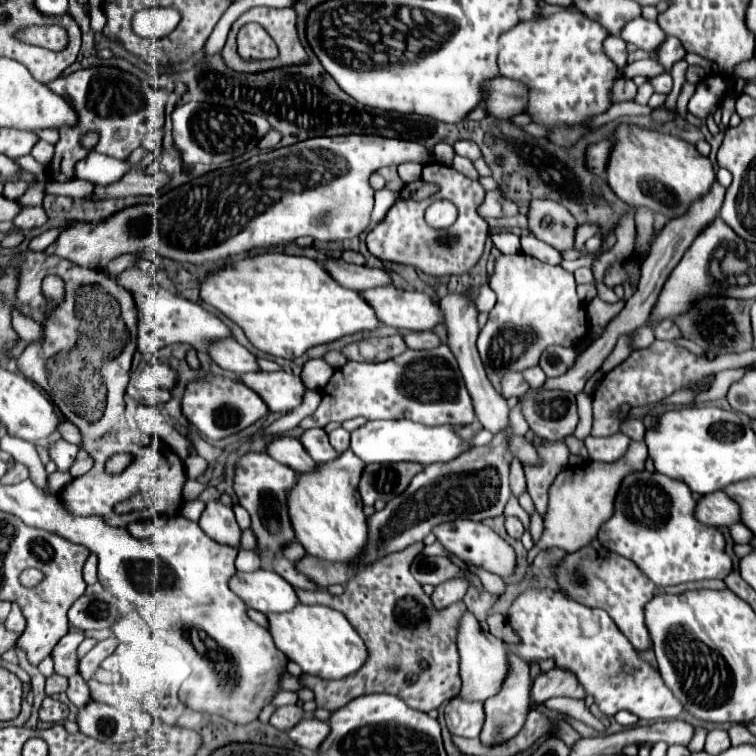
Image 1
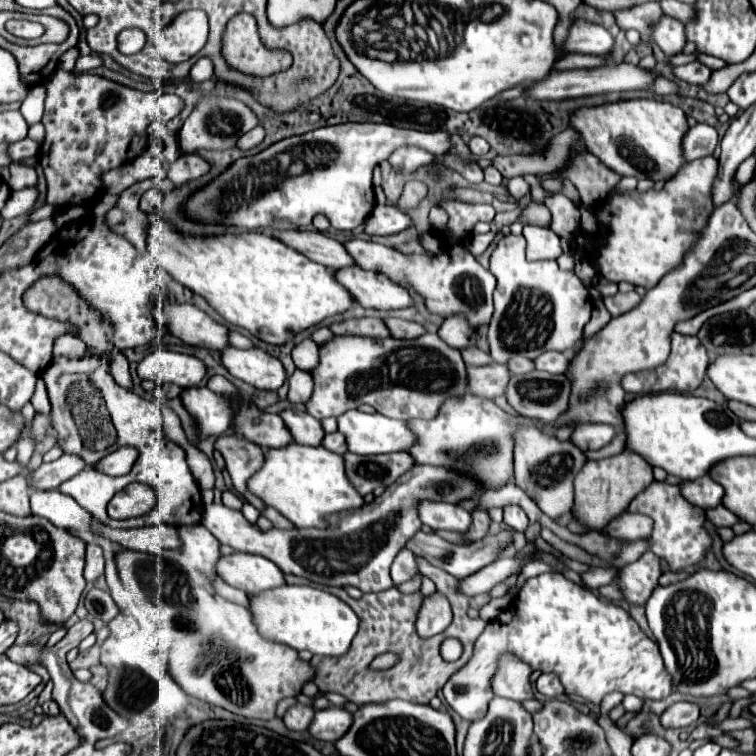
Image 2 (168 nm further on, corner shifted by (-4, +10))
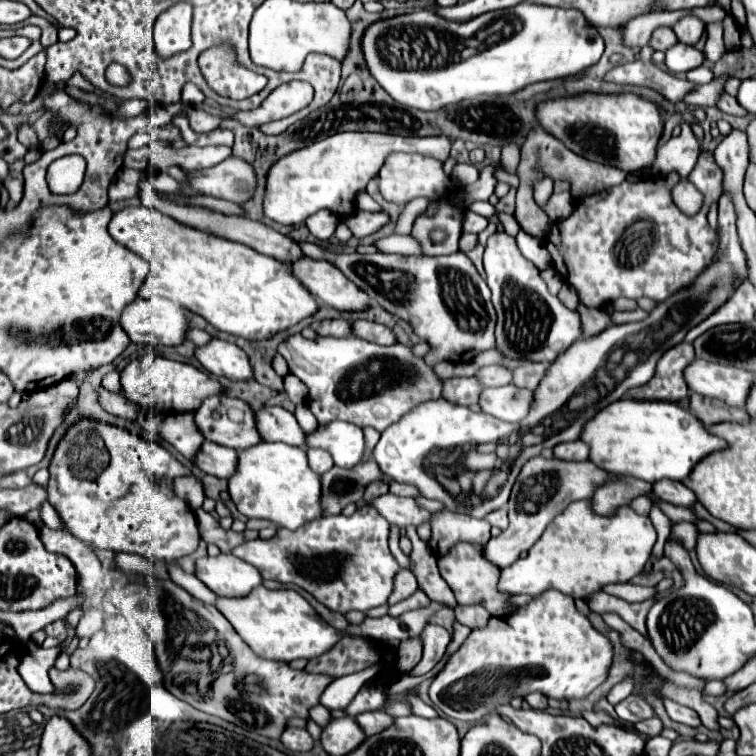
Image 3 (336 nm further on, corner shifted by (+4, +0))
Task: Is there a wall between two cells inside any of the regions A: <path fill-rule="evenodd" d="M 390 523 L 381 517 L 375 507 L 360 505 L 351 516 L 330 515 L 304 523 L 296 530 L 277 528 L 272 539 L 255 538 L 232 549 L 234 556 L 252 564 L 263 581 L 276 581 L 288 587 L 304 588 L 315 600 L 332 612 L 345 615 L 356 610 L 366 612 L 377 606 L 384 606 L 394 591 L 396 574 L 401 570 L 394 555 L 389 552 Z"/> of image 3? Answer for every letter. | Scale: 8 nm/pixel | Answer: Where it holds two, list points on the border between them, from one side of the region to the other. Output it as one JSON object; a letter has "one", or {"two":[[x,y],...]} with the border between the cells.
{"A":"one"}

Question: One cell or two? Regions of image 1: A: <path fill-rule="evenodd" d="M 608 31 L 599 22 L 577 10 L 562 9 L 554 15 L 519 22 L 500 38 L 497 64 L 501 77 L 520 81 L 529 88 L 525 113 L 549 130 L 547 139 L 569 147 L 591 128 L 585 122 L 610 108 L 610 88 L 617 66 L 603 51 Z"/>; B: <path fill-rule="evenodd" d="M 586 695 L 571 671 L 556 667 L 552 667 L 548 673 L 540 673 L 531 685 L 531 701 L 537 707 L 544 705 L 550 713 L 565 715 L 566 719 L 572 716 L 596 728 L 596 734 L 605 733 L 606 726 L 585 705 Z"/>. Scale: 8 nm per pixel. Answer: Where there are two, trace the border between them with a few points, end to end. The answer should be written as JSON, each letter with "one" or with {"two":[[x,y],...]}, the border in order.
{"A":"one","B":{"two":[[583,699],[555,696],[543,704]]}}

